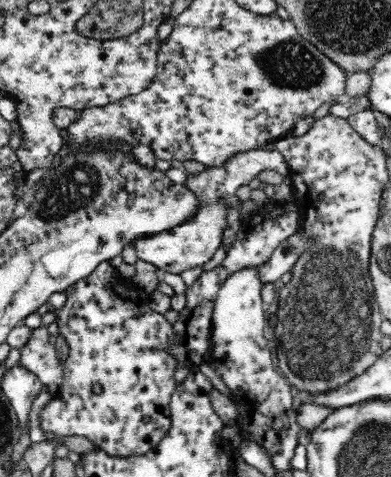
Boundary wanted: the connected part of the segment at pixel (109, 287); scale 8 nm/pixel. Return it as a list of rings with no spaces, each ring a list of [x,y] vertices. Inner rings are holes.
[[[110,261],[101,263],[92,275],[85,277],[70,285],[64,291],[67,296],[66,304],[62,309],[54,310],[50,307],[50,314],[57,314],[59,321],[59,335],[63,336],[68,342],[70,350],[68,356],[63,360],[63,383],[61,391],[57,397],[51,397],[49,403],[38,414],[38,422],[41,428],[41,432],[45,435],[47,433],[54,434],[54,437],[62,437],[63,435],[83,435],[87,437],[95,446],[100,447],[103,451],[106,451],[109,455],[113,456],[136,456],[147,453],[149,449],[153,449],[161,439],[165,437],[166,431],[169,431],[171,427],[170,422],[170,409],[169,402],[171,401],[171,394],[175,391],[177,381],[173,378],[175,373],[175,367],[177,367],[177,360],[173,358],[171,352],[169,352],[169,344],[175,344],[178,339],[177,335],[174,335],[171,323],[168,323],[163,317],[163,314],[153,311],[150,306],[151,298],[150,294],[145,293],[143,288],[135,285],[134,281],[129,281],[129,278],[119,279],[118,269],[111,267]],[[93,383],[101,383],[103,385],[103,392],[100,395],[93,393]]]

